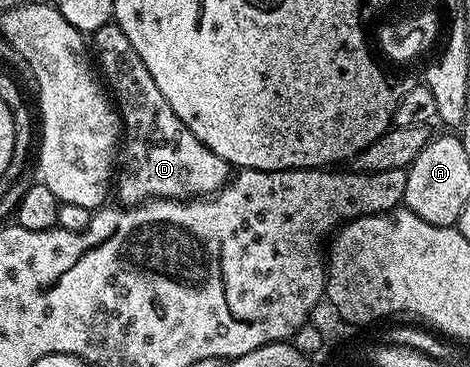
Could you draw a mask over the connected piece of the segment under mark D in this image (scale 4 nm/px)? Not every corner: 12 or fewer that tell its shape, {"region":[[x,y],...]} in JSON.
{"region":[[118,24],[93,48],[117,101],[118,203],[207,198],[229,179]]}

